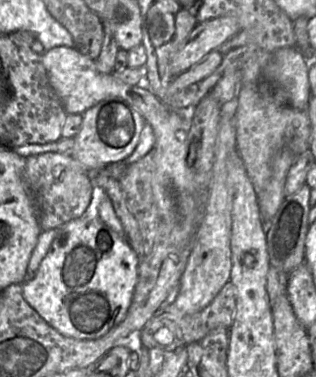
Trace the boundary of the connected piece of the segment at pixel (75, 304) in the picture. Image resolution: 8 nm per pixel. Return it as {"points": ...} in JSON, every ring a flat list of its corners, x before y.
{"points":[[91,210,57,228,57,235,33,278,21,284,27,303,54,329,66,337,93,340,106,335,125,318,132,303,140,258,124,235,106,225]]}

